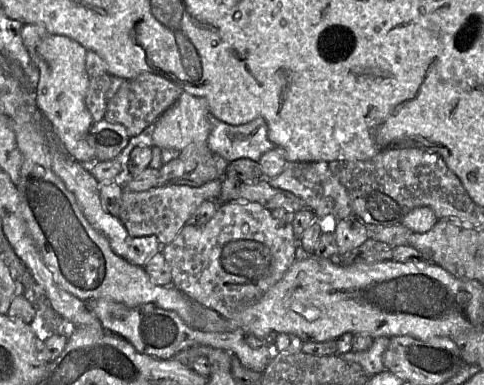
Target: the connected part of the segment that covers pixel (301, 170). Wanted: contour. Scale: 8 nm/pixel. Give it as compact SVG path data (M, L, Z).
M325 161L287 162L279 175L267 180L271 187L288 191L302 199L320 220L331 223L347 218L356 219L347 189L332 174Z

